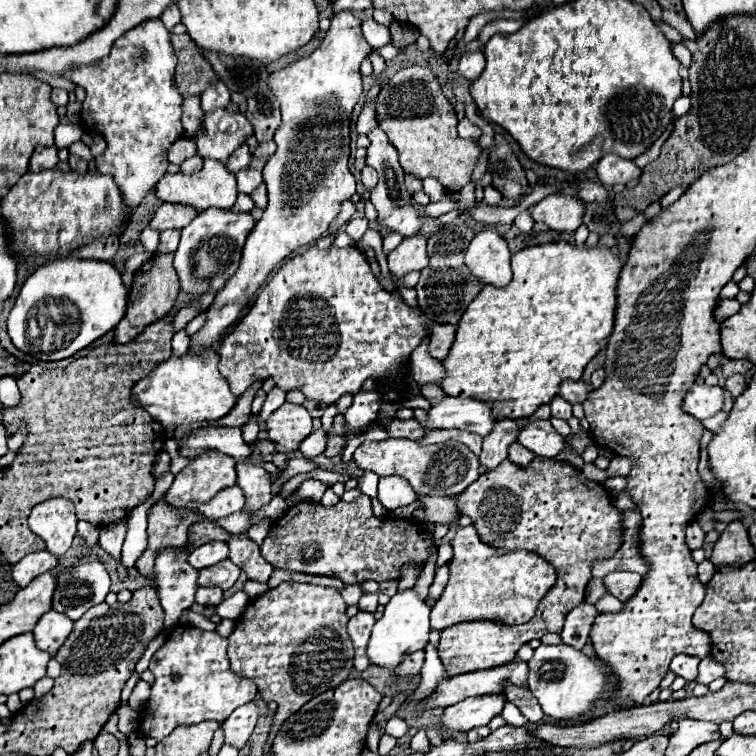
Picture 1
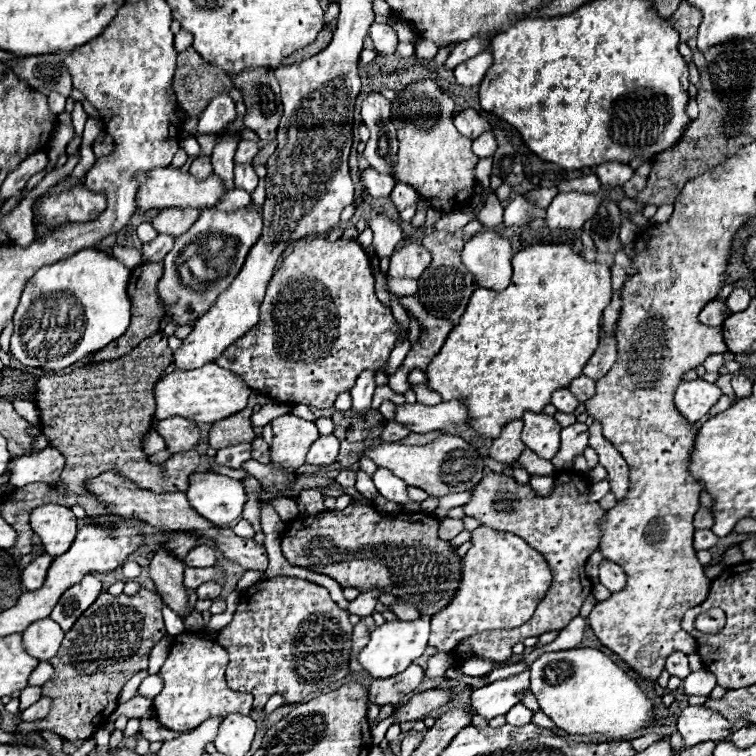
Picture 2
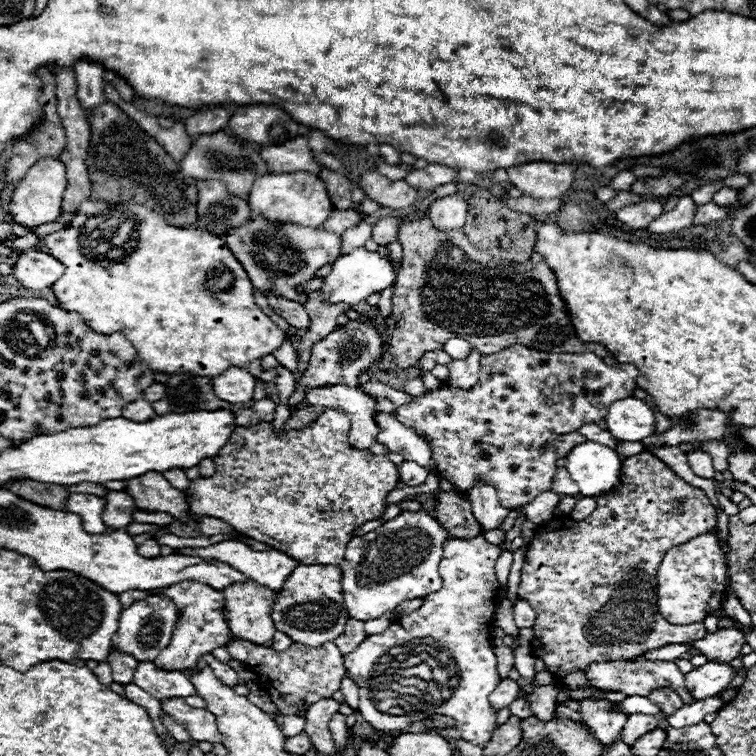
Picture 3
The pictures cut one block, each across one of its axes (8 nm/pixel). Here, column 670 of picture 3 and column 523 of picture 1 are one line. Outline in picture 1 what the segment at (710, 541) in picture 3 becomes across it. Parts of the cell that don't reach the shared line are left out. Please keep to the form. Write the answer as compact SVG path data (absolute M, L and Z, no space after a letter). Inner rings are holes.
M474 526L460 528L452 538L454 556L450 580L430 614L430 630L442 630L458 622L492 620L502 624L524 624L538 608L546 590L556 582L556 570L542 556L528 550L502 550L482 542Z

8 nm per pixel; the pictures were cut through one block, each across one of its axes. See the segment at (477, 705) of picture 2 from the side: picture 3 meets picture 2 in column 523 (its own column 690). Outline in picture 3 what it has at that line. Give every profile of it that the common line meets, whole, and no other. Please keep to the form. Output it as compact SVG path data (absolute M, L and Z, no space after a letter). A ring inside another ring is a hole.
M706 662L686 674L686 690L694 700L706 700L718 696L734 678L734 668L730 664Z

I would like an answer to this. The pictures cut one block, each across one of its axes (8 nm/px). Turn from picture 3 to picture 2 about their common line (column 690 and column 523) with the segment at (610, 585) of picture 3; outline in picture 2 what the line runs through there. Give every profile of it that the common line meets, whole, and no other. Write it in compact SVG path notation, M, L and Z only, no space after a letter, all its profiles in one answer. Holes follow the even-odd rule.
M490 472L474 488L474 498L464 504L466 516L478 518L488 528L512 532L524 538L534 550L538 550L546 558L548 566L552 568L552 584L526 624L514 630L490 630L468 636L462 644L470 644L472 650L468 654L462 654L464 660L488 658L494 662L506 662L512 656L514 644L526 640L528 636L542 636L550 630L562 630L570 624L572 618L578 616L584 598L592 592L592 582L588 582L588 576L584 574L584 564L588 556L598 548L598 520L602 518L602 514L606 514L596 502L588 502L590 486L592 482L578 472L560 472L556 476L554 492L542 498L536 496L528 484L520 486L510 476Z

